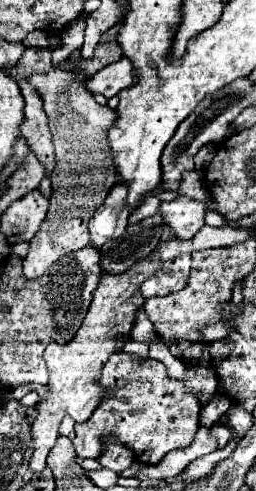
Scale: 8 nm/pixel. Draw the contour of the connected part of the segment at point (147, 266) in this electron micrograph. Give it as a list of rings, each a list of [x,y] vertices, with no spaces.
[[[151,253],[149,257],[137,261],[133,267],[129,267],[125,273],[113,275],[113,273],[105,273],[101,277],[101,283],[95,291],[95,297],[91,301],[91,307],[85,315],[83,325],[79,327],[79,331],[75,333],[73,341],[69,341],[67,345],[57,345],[51,343],[45,349],[45,363],[49,367],[49,401],[39,401],[37,403],[37,419],[31,427],[33,431],[33,443],[35,443],[35,451],[31,457],[29,467],[39,473],[47,467],[45,459],[51,451],[51,447],[55,445],[59,433],[59,425],[63,421],[65,415],[73,417],[77,423],[83,423],[91,417],[91,413],[99,407],[99,403],[103,401],[105,395],[105,387],[101,387],[101,369],[105,367],[105,363],[109,361],[109,357],[117,351],[123,349],[123,343],[117,341],[119,337],[127,339],[131,335],[131,327],[135,323],[135,313],[143,307],[145,299],[141,295],[141,283],[147,281],[149,277],[155,275],[155,271],[159,271],[161,261],[159,261],[159,253]]]

